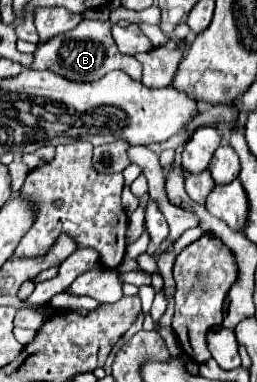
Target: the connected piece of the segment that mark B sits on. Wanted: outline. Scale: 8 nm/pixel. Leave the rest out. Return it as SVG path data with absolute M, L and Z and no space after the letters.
M83 19L75 29L61 33L57 37L51 37L45 41L45 45L39 45L33 53L33 63L29 69L49 69L69 81L89 83L101 79L109 71L123 71L133 79L141 79L141 63L135 57L121 55L111 39L111 23L109 21L95 21L95 19Z

